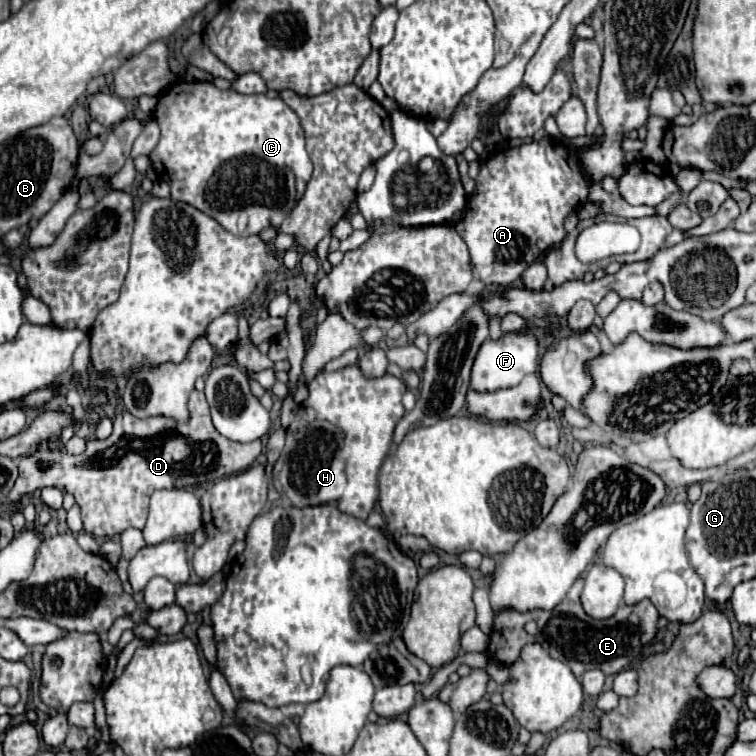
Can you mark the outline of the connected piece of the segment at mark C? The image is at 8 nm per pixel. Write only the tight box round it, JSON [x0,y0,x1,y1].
[150,79,312,235]

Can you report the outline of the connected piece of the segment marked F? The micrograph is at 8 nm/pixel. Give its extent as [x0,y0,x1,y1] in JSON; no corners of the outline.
[470,331,540,393]

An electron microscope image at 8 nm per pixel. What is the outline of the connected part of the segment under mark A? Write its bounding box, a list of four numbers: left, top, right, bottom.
[456,137,590,287]

